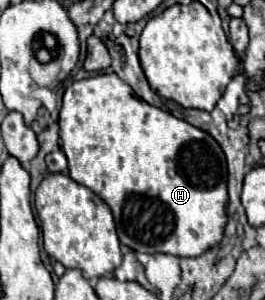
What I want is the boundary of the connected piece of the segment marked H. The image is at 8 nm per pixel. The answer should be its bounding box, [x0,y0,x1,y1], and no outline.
[59,74,227,258]

